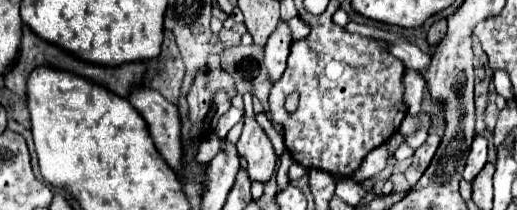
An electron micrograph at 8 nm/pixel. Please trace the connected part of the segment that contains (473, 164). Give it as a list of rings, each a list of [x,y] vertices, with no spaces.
[[[475,136],[471,152],[469,152],[469,158],[467,158],[467,166],[465,166],[463,178],[467,182],[473,182],[473,178],[481,172],[485,162],[487,162],[487,140],[483,136]]]

